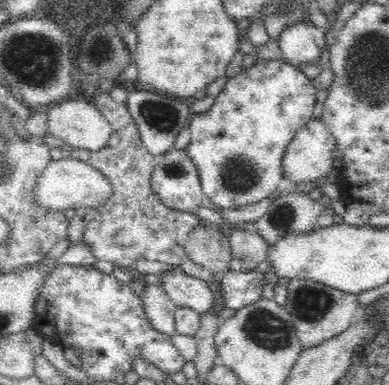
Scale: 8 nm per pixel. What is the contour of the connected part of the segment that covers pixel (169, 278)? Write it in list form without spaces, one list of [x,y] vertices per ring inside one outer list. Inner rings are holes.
[[[180,267],[161,274],[162,288],[177,307],[191,308],[194,312],[206,314],[216,306],[216,294],[202,279],[184,273]]]

